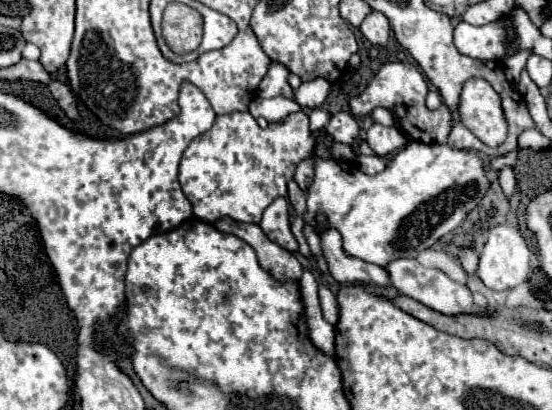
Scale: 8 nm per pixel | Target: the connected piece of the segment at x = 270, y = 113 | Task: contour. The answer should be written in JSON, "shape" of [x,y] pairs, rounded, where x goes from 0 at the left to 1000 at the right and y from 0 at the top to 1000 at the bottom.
{"shape":[[[462,237],[451,256],[451,276],[458,285],[480,285],[484,295],[509,295],[531,271],[542,271],[542,256],[520,237],[495,237],[495,241]]]}

